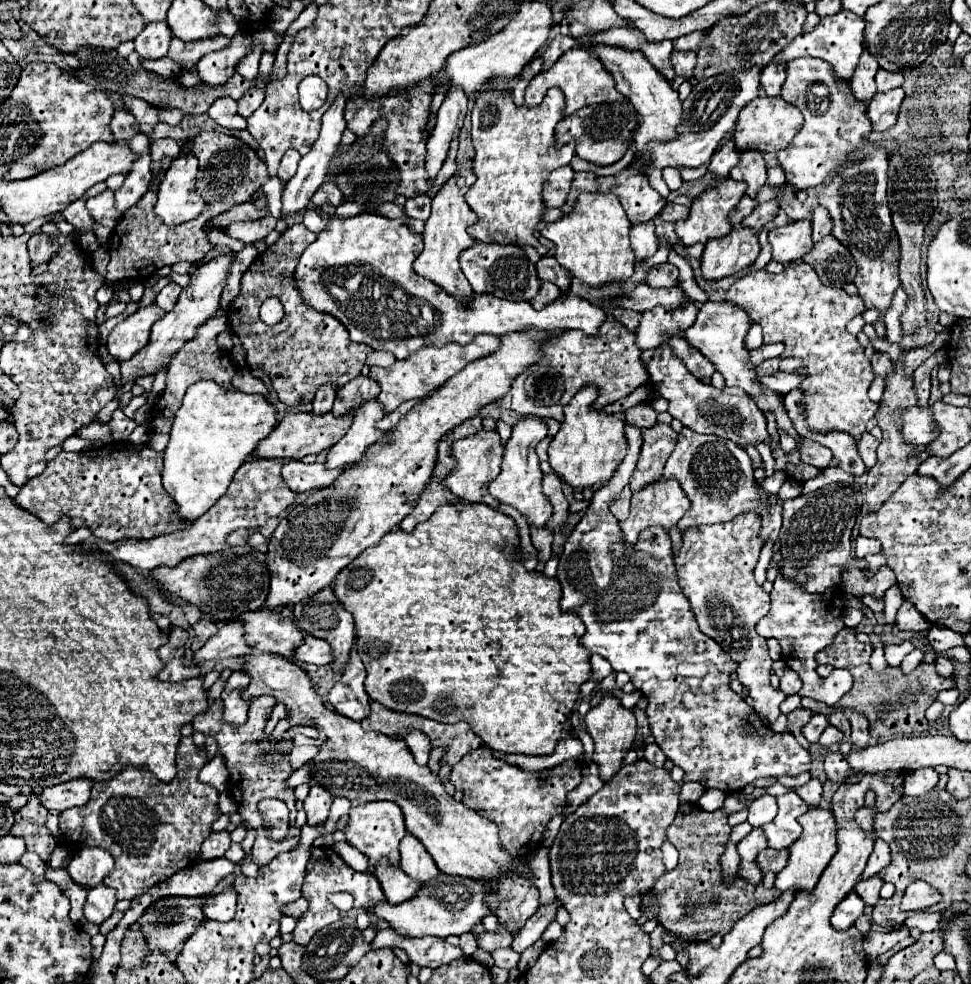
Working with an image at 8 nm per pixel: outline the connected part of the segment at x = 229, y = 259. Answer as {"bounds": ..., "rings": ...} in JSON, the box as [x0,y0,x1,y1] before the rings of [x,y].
{"bounds":[121,252,235,382],"rings":[[[227,252],[221,256],[215,256],[213,260],[209,260],[207,264],[199,264],[195,268],[195,272],[189,274],[189,284],[183,288],[175,308],[171,312],[167,312],[159,322],[153,324],[151,328],[151,340],[149,344],[135,354],[131,360],[121,362],[121,378],[123,382],[127,382],[129,378],[137,378],[137,376],[145,376],[145,374],[155,374],[163,364],[169,364],[171,356],[175,352],[181,350],[181,346],[191,340],[195,336],[195,328],[201,326],[205,320],[209,320],[215,310],[219,308],[219,298],[223,292],[223,286],[227,282],[229,276],[229,268],[235,262],[235,252]]]}

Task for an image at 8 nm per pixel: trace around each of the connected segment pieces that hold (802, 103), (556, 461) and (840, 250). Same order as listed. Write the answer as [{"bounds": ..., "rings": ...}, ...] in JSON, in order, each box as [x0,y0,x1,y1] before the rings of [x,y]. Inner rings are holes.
[{"bounds":[777,56,871,188],"rings":[[[811,56],[795,58],[785,64],[785,72],[787,80],[781,86],[781,98],[801,110],[805,124],[793,142],[785,150],[777,152],[777,158],[785,170],[787,182],[795,188],[821,186],[829,176],[837,174],[837,170],[851,164],[849,160],[869,144],[871,124],[865,116],[867,102],[857,100],[849,82],[839,80],[839,76],[831,72],[831,64],[825,60]]]},{"bounds":[549,386,627,490],"rings":[[[583,386],[571,398],[571,402],[565,406],[565,422],[561,424],[559,432],[553,436],[553,442],[549,446],[551,468],[573,490],[597,488],[597,484],[611,480],[615,468],[619,466],[627,452],[627,442],[623,436],[625,422],[621,418],[615,418],[613,414],[607,416],[593,410],[591,404],[595,398],[597,398],[595,386]]]},{"bounds":[803,234,857,288],"rings":[[[831,234],[825,236],[821,242],[817,242],[813,250],[803,256],[803,262],[815,268],[825,286],[835,286],[835,288],[851,284],[857,272],[855,258],[851,256],[851,252]]]}]

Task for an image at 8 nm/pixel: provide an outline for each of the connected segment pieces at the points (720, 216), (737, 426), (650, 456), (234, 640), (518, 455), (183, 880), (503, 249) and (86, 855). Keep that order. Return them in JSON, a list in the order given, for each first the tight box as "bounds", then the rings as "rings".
[{"bounds":[675,178,745,246],"rings":[[[725,178],[719,186],[711,188],[711,190],[705,190],[699,198],[695,198],[695,202],[691,204],[691,212],[689,212],[689,218],[687,220],[681,220],[681,222],[675,222],[675,234],[679,236],[679,240],[685,244],[685,246],[691,246],[691,244],[705,244],[705,240],[709,238],[721,238],[721,236],[727,236],[733,226],[729,222],[729,214],[731,210],[739,204],[739,200],[743,198],[745,194],[745,184],[743,182],[735,182],[731,178]]]},{"bounds":[647,342,769,446],"rings":[[[663,342],[655,352],[653,360],[647,364],[647,372],[651,380],[657,384],[657,392],[669,400],[669,414],[683,422],[683,426],[693,428],[701,434],[715,434],[721,438],[729,438],[739,446],[767,442],[769,436],[765,430],[765,416],[757,408],[757,404],[739,388],[723,388],[717,390],[711,384],[703,384],[687,368],[673,356],[667,342]]]},{"bounds":[629,424,677,492],"rings":[[[655,424],[643,430],[643,448],[635,466],[635,472],[629,480],[631,492],[645,488],[651,482],[657,482],[663,472],[663,464],[677,444],[677,432],[669,424]]]},{"bounds":[193,622,251,662],"rings":[[[225,622],[219,626],[217,634],[213,634],[197,652],[193,652],[193,662],[207,660],[223,660],[237,658],[249,654],[251,648],[243,640],[243,626],[239,622]]]},{"bounds":[489,418,551,528],"rings":[[[525,418],[513,426],[513,434],[509,442],[505,444],[505,454],[503,454],[503,466],[501,474],[491,482],[489,494],[497,498],[501,504],[509,504],[525,516],[531,528],[545,528],[547,520],[551,518],[551,504],[541,492],[541,468],[539,468],[539,458],[535,454],[535,444],[539,444],[547,436],[547,424],[535,418]]]},{"bounds":[121,858,239,940],"rings":[[[215,858],[215,860],[203,860],[195,862],[183,872],[177,872],[175,876],[167,878],[161,884],[155,884],[151,890],[143,892],[143,896],[131,900],[131,908],[125,910],[121,918],[121,940],[125,930],[137,922],[137,918],[145,912],[147,904],[163,898],[163,896],[205,896],[211,894],[213,888],[227,876],[231,876],[235,870],[239,870],[239,864],[227,860],[227,858]]]},{"bounds":[459,242,541,302],"rings":[[[475,242],[471,248],[461,252],[459,260],[461,260],[461,270],[469,280],[473,292],[487,292],[497,298],[527,300],[527,302],[539,292],[541,280],[535,272],[535,264],[529,262],[529,258],[525,256],[525,250],[519,246]]]},{"bounds":[67,846,113,888],"rings":[[[87,846],[73,856],[73,860],[67,866],[67,872],[77,884],[93,888],[111,872],[111,868],[113,868],[113,856],[107,850]]]}]

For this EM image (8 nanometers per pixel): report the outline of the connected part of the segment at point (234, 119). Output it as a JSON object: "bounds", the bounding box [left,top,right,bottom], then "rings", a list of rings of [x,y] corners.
{"bounds":[207,98,245,130],"rings":[[[219,98],[211,104],[209,112],[207,112],[219,126],[223,128],[231,128],[231,130],[241,130],[245,128],[245,118],[241,118],[237,114],[237,102],[231,98]]]}

